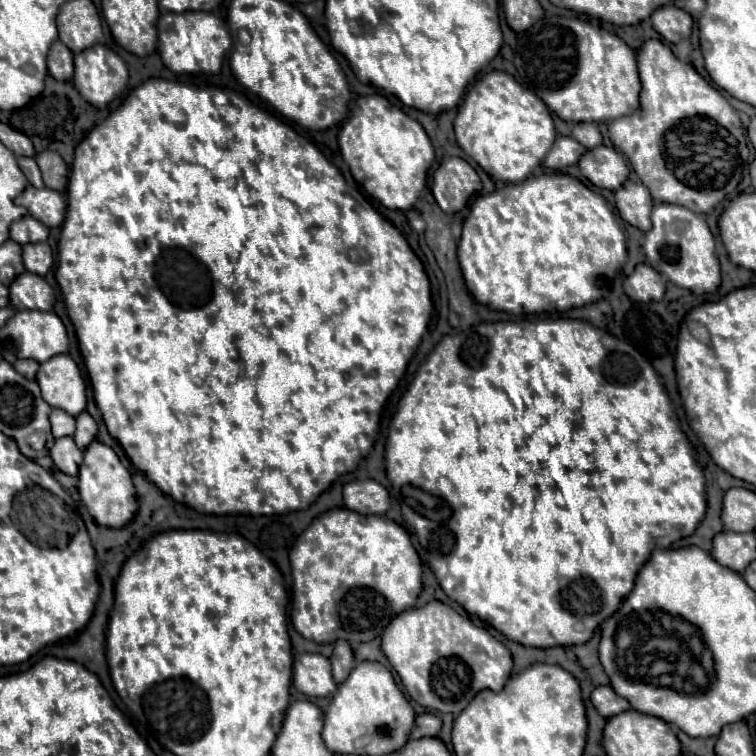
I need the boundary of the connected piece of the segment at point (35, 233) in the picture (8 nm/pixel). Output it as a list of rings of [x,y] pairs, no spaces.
[[[26,215],[20,221],[12,223],[10,239],[20,243],[20,245],[28,245],[28,243],[36,243],[36,241],[46,241],[48,239],[48,227],[42,225],[40,221],[36,221],[32,215]]]

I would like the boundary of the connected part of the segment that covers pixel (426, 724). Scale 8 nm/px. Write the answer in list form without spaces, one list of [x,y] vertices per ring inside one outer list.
[[[424,713],[416,717],[416,727],[412,731],[412,737],[438,737],[442,727],[440,717],[432,715],[432,713]]]

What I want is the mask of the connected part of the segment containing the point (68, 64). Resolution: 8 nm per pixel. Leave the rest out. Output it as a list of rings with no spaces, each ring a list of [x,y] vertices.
[[[54,41],[48,51],[48,73],[56,81],[70,81],[74,73],[72,53],[62,41]]]

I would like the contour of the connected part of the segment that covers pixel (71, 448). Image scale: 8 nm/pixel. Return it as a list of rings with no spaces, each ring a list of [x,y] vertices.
[[[72,437],[56,439],[54,447],[50,449],[50,457],[62,473],[78,475],[78,467],[80,467],[80,461],[82,461],[82,451],[76,447]]]

